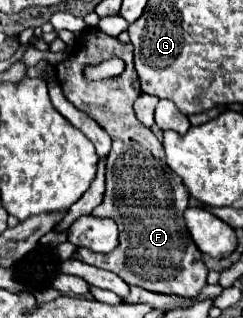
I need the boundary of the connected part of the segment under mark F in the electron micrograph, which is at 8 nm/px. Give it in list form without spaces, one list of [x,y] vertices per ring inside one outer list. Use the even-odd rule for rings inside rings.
[[[96,27],[86,29],[78,39],[76,51],[58,63],[54,73],[68,101],[98,121],[98,125],[104,127],[112,137],[112,151],[106,163],[104,201],[92,211],[92,215],[110,217],[116,221],[120,229],[120,245],[108,255],[82,247],[74,259],[108,269],[120,275],[126,283],[148,291],[198,297],[208,285],[208,267],[204,265],[202,253],[192,243],[192,237],[184,227],[182,213],[188,205],[188,189],[182,185],[182,179],[166,165],[162,141],[158,141],[156,135],[134,115],[132,103],[140,95],[140,85],[132,63],[132,43],[122,43],[118,37],[110,37]],[[112,57],[120,57],[126,63],[122,75],[100,81],[84,79],[82,69],[86,65],[98,65]]]

